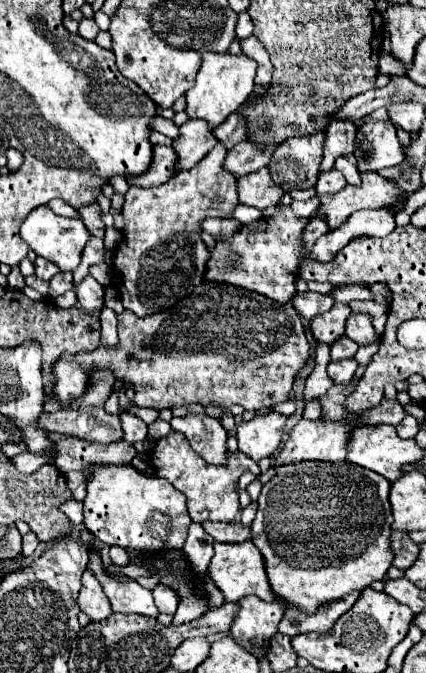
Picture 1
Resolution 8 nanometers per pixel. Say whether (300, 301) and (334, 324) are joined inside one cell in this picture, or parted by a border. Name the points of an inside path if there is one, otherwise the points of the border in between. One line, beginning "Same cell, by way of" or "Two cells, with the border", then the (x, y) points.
Two cells, with the border (307, 322), (311, 318), (316, 317), (316, 315), (329, 311), (335, 305), (335, 303)

